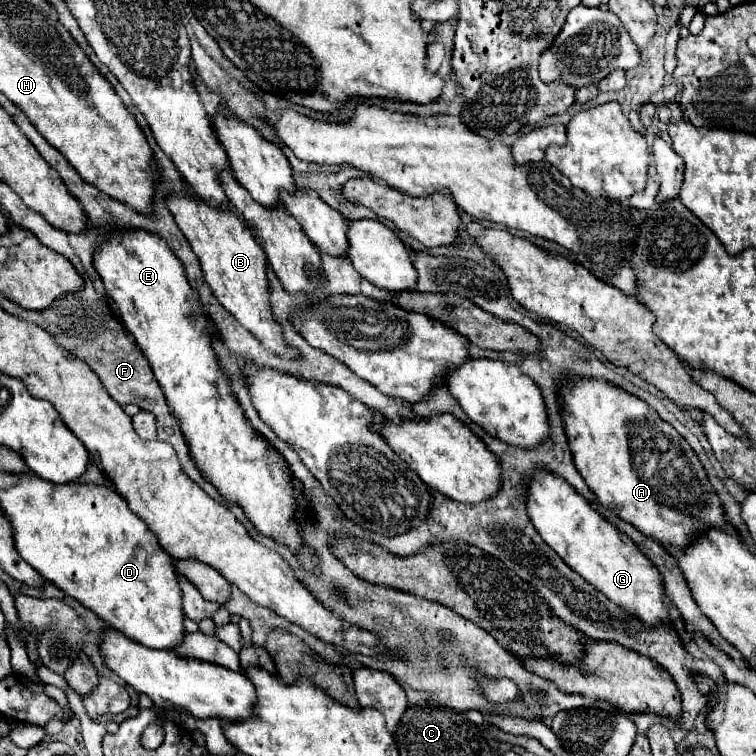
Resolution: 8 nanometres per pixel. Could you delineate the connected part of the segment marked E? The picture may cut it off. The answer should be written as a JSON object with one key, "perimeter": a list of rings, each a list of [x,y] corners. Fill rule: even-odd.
{"perimeter":[[[114,227],[114,231],[106,235],[104,243],[96,247],[92,263],[104,283],[104,289],[108,289],[106,295],[120,307],[122,321],[126,323],[130,335],[134,337],[134,341],[140,345],[146,359],[150,361],[150,367],[168,399],[168,405],[172,407],[174,415],[178,417],[182,425],[182,433],[190,445],[190,453],[196,465],[206,475],[206,479],[228,501],[238,503],[248,515],[248,519],[256,525],[256,529],[260,529],[260,533],[286,543],[288,547],[296,551],[296,555],[300,557],[306,569],[310,571],[316,569],[316,557],[304,549],[302,535],[296,529],[298,527],[296,523],[298,501],[294,497],[296,491],[294,491],[292,477],[284,469],[280,455],[268,449],[268,443],[264,441],[264,437],[248,423],[248,419],[244,417],[244,411],[232,397],[228,379],[224,371],[218,367],[216,357],[212,353],[212,345],[210,345],[210,337],[206,329],[208,321],[204,317],[198,317],[196,321],[190,319],[190,313],[196,313],[200,309],[200,303],[198,303],[200,299],[196,291],[188,285],[186,271],[182,263],[178,261],[178,257],[174,257],[166,241],[162,237],[156,237],[154,233],[148,233],[142,229],[118,231]]]}

